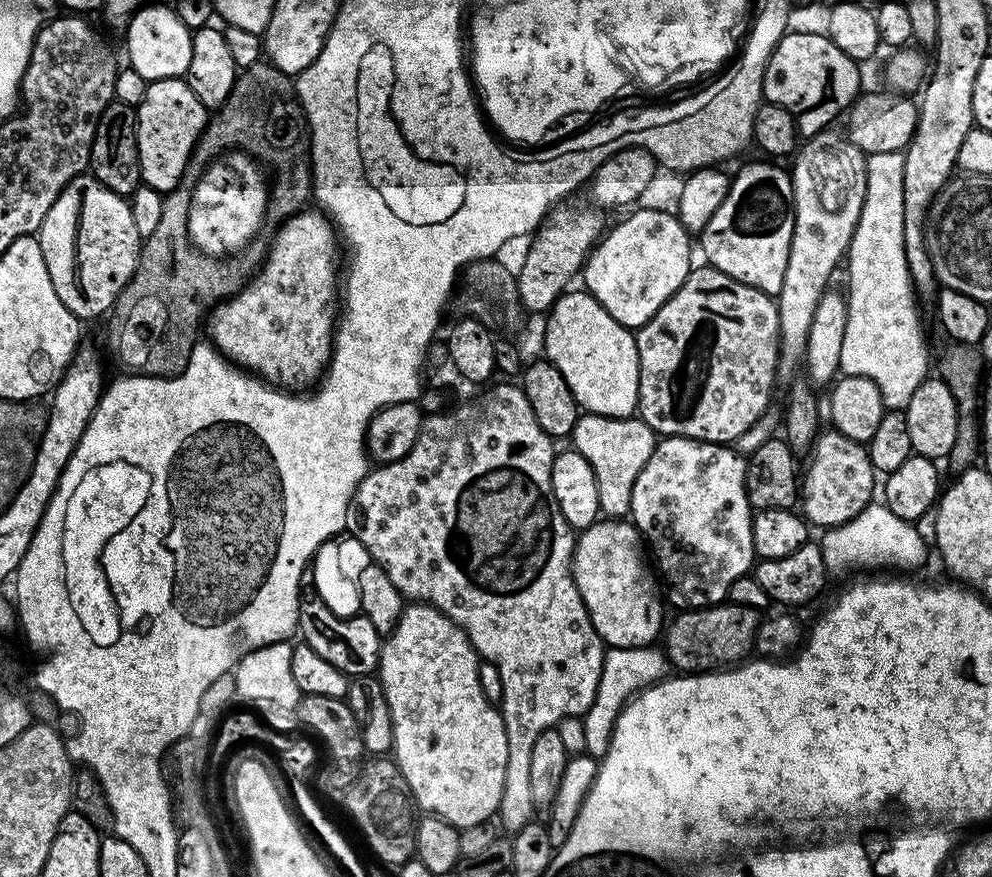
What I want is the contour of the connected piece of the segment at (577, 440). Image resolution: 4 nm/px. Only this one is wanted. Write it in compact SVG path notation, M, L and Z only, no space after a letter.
M580 414L572 427L571 447L589 463L597 484L599 511L608 518L624 518L629 515L630 494L642 466L650 462L658 443L657 433L645 420L625 418L619 420L613 416L593 416Z

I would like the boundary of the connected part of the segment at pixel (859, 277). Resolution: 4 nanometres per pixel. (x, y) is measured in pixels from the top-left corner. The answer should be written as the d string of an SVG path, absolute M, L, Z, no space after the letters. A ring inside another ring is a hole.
M903 152L874 153L867 157L865 204L846 260L852 326L854 330L862 328L862 343L855 338L849 341L849 351L856 353L858 358L847 359L844 370L847 375L861 374L874 381L888 410L904 410L914 390L929 375L928 352L916 308L918 302L905 258L903 169ZM874 315L878 318L878 330L870 332ZM868 354L875 354L872 360Z

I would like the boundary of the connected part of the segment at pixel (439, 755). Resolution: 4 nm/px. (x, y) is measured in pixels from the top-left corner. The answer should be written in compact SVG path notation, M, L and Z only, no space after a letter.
M412 602L403 609L400 620L395 626L395 631L383 641L380 650L380 667L378 679L384 687L384 697L388 703L392 718L392 743L394 745L394 759L400 767L404 781L408 784L408 791L412 799L425 813L433 817L439 817L456 829L463 830L470 826L489 823L499 813L502 802L502 790L506 782L506 758L508 757L508 735L504 729L504 718L501 709L493 701L488 700L483 692L482 682L479 680L479 668L481 659L476 655L476 647L470 642L470 638L449 616L442 614L433 608L431 604Z

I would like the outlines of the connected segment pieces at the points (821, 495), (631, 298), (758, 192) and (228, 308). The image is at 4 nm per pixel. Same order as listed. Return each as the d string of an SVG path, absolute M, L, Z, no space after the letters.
M828 428L818 434L808 462L810 464L805 476L803 473L800 482L800 510L807 523L822 526L821 528L836 527L853 520L866 505L872 502L876 471L872 466L869 451L865 448L865 445L846 438L836 429Z
M637 207L621 224L607 229L606 235L593 247L585 260L582 269L583 287L588 294L596 297L596 301L620 323L623 328L635 330L641 328L650 319L665 299L672 295L673 286L679 285L682 274L674 270L676 254L676 232L685 231L684 223L679 215L662 209L642 209Z
M748 164L741 170L740 177L731 181L722 206L700 233L704 258L711 266L722 269L743 284L759 288L767 296L776 298L783 288L794 228L795 196L791 175L772 164Z
M301 210L295 215L291 215L283 223L276 228L276 237L272 240L272 249L268 252L268 261L264 264L264 269L237 294L231 298L224 298L219 301L211 309L212 317L208 320L208 332L211 343L217 352L222 355L225 360L241 369L247 370L249 373L255 374L257 377L263 378L265 381L271 382L273 385L292 386L288 384L304 384L308 380L312 380L320 372L320 367L328 360L328 351L332 348L332 340L327 336L327 332L334 328L334 316L332 320L332 299L338 296L338 280L336 284L336 240L338 244L338 232L331 220L323 211L308 212L309 210Z

